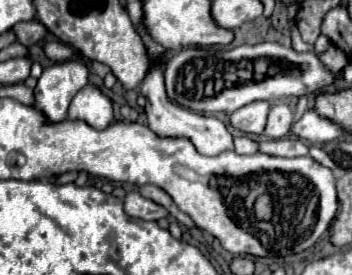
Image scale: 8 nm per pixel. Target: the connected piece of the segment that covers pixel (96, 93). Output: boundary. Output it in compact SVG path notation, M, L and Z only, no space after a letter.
M87 83L69 105L69 119L85 121L93 129L107 129L113 121L111 99L93 83Z

